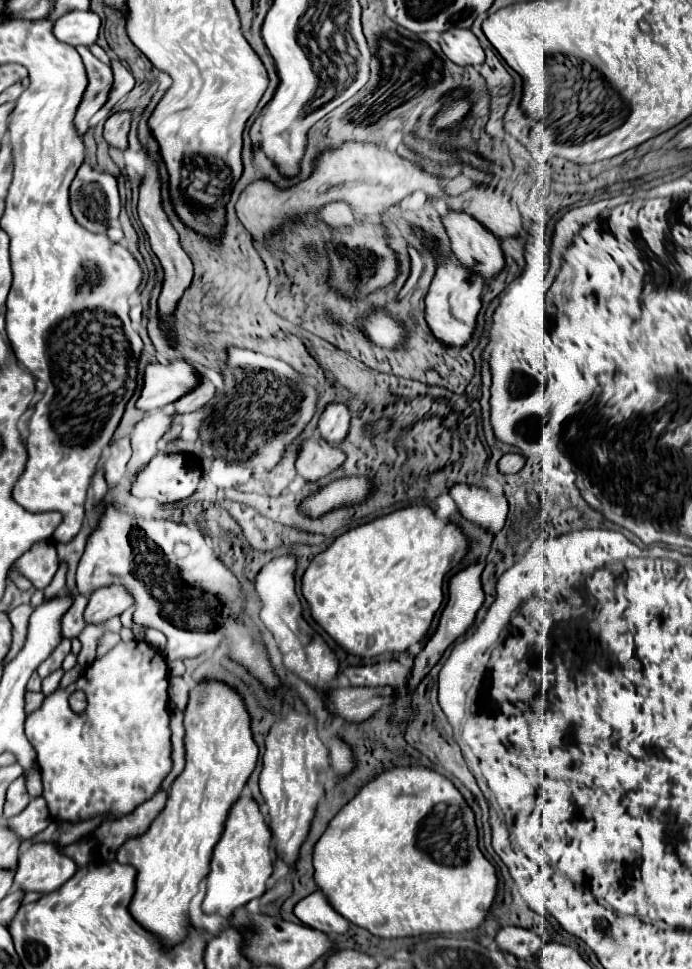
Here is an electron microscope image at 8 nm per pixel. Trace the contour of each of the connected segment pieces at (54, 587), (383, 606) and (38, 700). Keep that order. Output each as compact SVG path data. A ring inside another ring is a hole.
M61 561L59 569L57 569L53 581L51 581L51 585L45 589L45 599L51 599L57 593L63 593L63 589L65 589L65 575L67 575L67 563Z
M411 505L411 507L405 507L405 509L399 509L399 511L393 511L389 515L383 515L383 517L377 517L365 525L359 525L359 527L353 527L349 529L347 533L339 535L323 553L319 553L311 565L307 567L305 575L303 575L303 595L305 599L309 601L309 607L311 607L311 615L313 619L349 653L353 655L359 655L359 657L377 657L377 655L387 655L387 653L401 653L401 651L407 651L409 645L413 643L419 643L427 631L429 631L429 625L431 625L431 619L433 615L437 613L437 609L441 607L443 603L443 579L445 575L457 567L463 557L467 555L469 551L469 539L467 535L463 533L463 529L455 523L449 523L449 521L441 521L435 517L435 513L425 507L425 505Z
M25 693L25 713L33 713L41 703L43 703L45 695L43 693Z

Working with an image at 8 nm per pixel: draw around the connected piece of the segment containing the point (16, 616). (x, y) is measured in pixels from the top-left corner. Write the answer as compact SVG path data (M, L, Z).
M19 605L17 609L13 609L13 611L9 613L11 623L13 623L13 645L11 645L9 653L3 657L5 663L11 661L11 659L17 655L17 651L23 647L23 643L25 643L25 633L27 633L27 623L29 623L31 611L33 611L31 605Z

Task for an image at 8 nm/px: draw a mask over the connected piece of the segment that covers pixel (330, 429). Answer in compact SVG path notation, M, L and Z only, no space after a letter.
M331 403L319 419L319 431L327 443L343 443L349 433L351 415L341 403Z

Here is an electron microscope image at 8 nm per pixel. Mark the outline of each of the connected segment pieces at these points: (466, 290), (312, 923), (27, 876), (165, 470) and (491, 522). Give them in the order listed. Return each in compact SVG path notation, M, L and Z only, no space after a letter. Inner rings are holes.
M439 259L437 275L431 283L425 303L427 303L427 323L433 335L445 347L465 347L473 339L477 315L481 309L483 285L485 285L483 279L475 277L473 273L467 273L467 269L463 269L461 263L455 263L451 259Z
M315 891L299 901L295 907L295 915L305 925L323 933L345 933L349 929L349 921L331 907L323 891Z
M39 841L29 845L19 855L15 883L23 891L57 891L65 881L69 881L77 871L77 865L71 857L59 851L59 845L53 841Z
M155 455L133 479L131 479L131 493L135 497L153 497L159 503L173 503L173 501L181 501L187 499L197 483L199 483L201 471L195 467L195 461L187 459L185 455Z
M465 483L453 485L449 489L449 495L457 503L461 515L465 519L481 525L483 529L497 533L505 525L505 517L509 511L505 495L493 497L483 487L465 485Z

